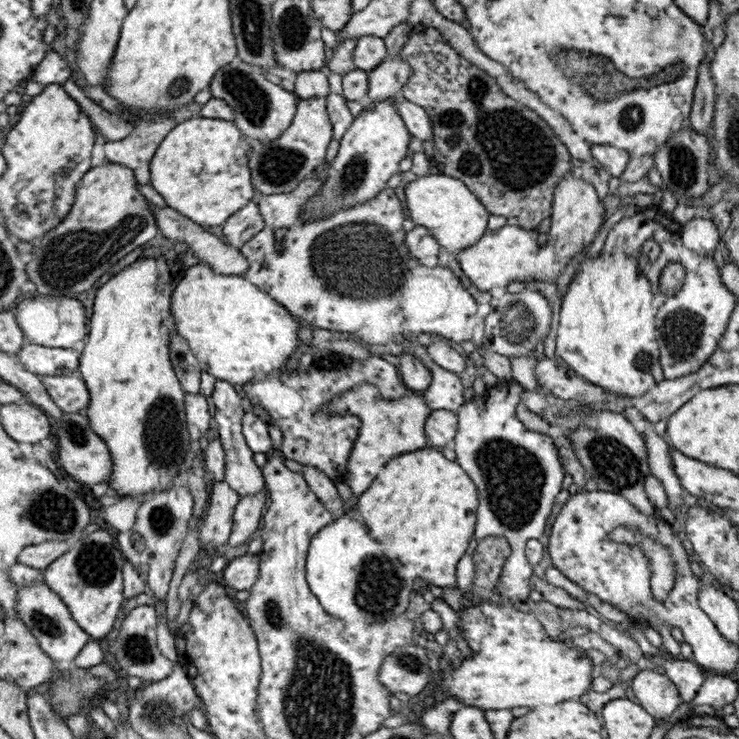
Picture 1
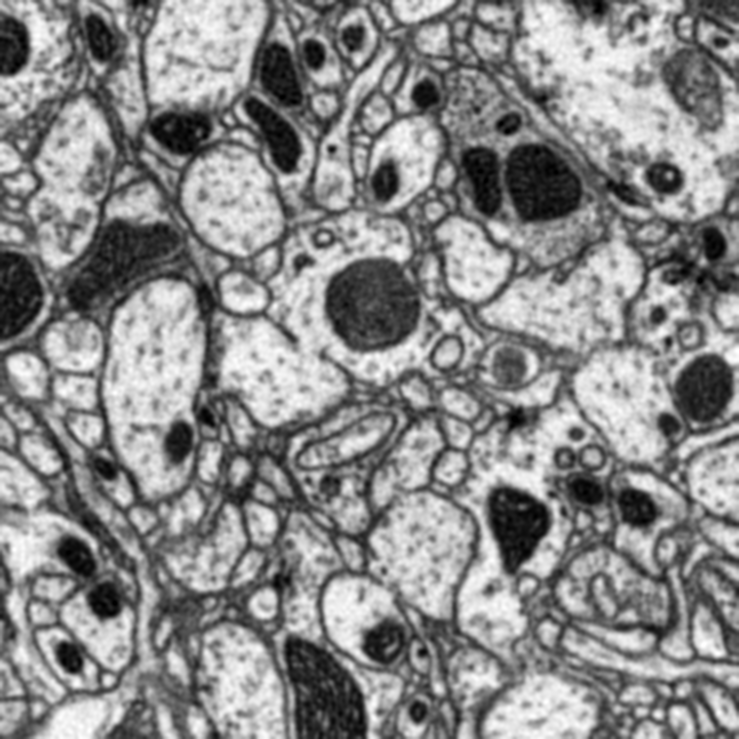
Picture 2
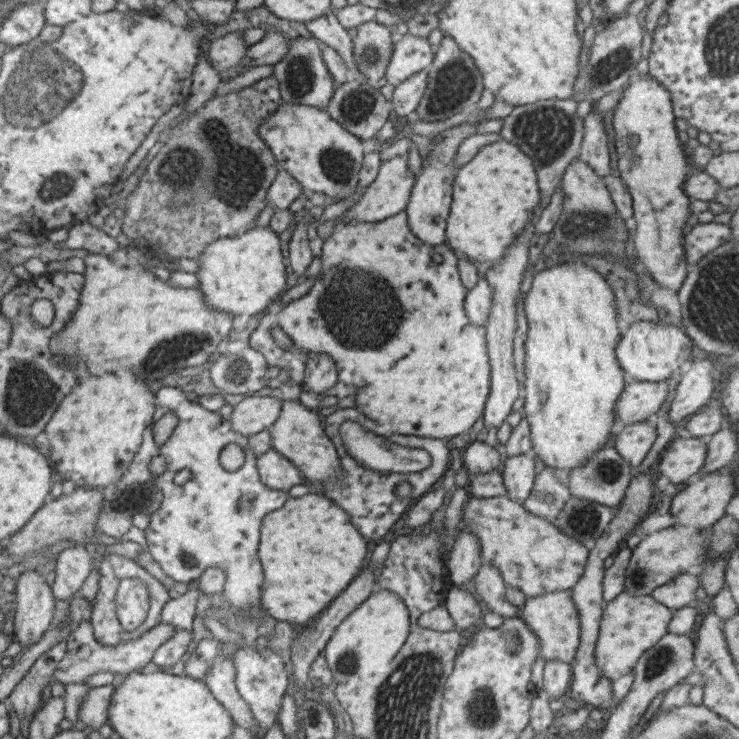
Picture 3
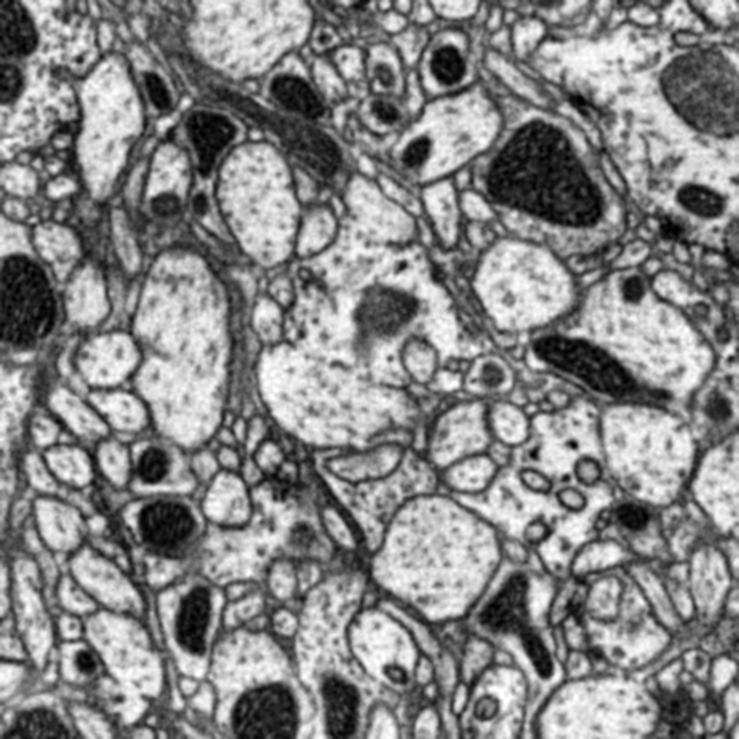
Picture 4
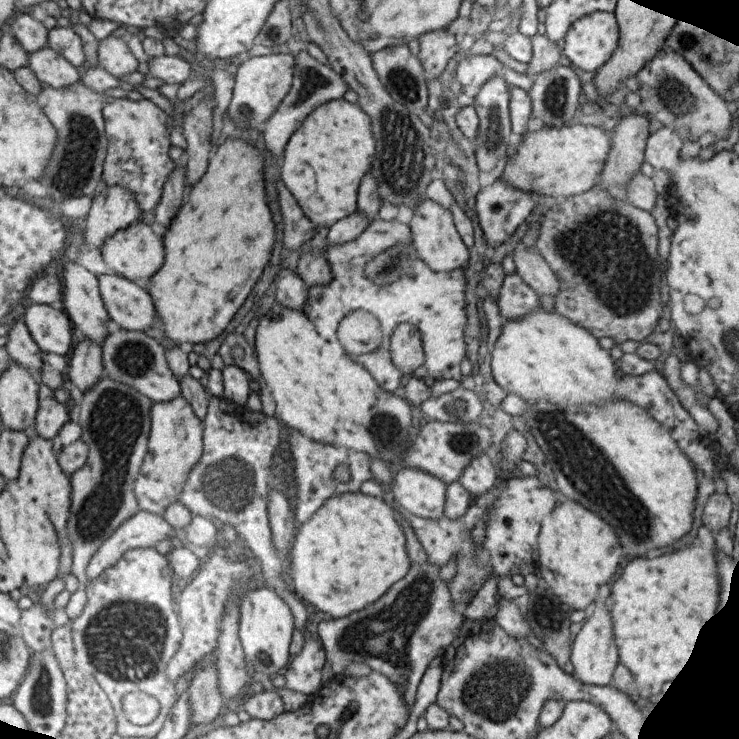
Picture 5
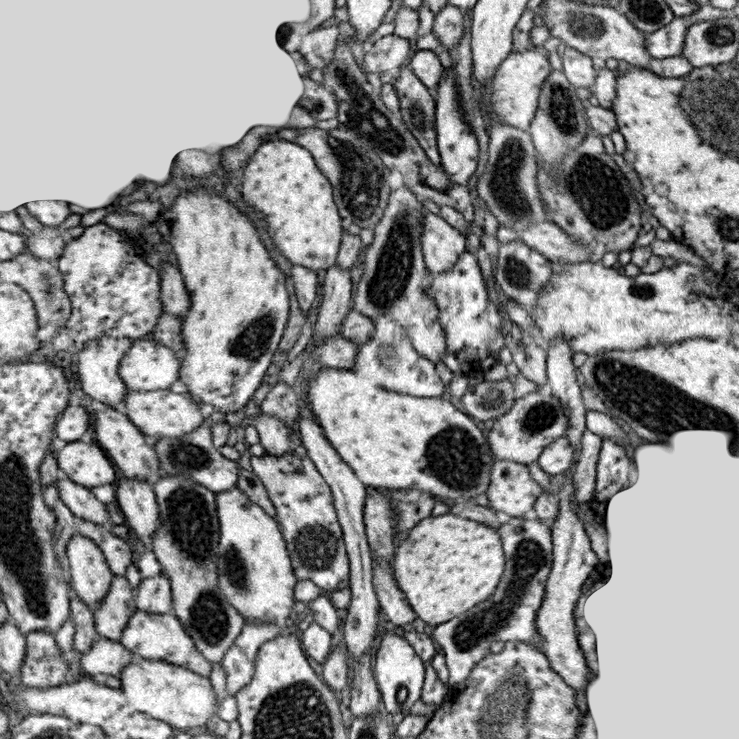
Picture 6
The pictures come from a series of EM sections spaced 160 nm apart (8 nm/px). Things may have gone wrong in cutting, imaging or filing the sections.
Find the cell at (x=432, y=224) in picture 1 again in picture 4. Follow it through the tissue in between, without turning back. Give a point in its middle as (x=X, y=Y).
(x=523, y=287)

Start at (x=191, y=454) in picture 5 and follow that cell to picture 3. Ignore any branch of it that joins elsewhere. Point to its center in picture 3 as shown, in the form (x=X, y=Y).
(x=520, y=474)

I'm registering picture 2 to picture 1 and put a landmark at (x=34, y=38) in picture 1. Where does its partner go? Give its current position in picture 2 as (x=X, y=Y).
(x=45, y=51)

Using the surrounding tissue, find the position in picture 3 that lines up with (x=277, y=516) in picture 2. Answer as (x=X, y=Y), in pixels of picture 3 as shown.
(x=461, y=516)

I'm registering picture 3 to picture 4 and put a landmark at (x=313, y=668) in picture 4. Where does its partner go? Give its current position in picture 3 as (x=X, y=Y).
(x=425, y=668)

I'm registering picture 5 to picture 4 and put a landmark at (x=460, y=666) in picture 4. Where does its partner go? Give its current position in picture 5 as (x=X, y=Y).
(x=321, y=660)

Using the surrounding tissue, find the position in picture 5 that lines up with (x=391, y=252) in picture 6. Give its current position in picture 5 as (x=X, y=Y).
(x=400, y=253)

